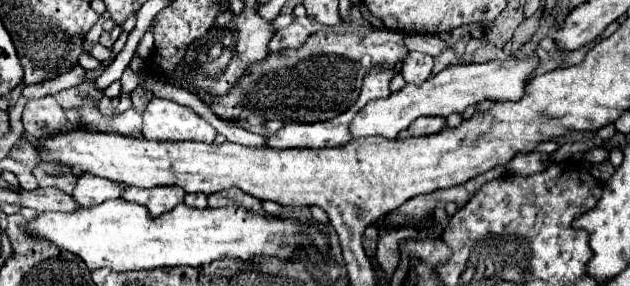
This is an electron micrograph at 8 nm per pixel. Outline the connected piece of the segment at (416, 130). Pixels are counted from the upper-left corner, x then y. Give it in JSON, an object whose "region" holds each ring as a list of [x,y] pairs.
{"region":[[[430,117],[430,119],[416,119],[402,135],[402,139],[408,139],[408,137],[424,137],[424,135],[434,135],[438,131],[442,131],[446,125],[446,119],[444,117]]]}

